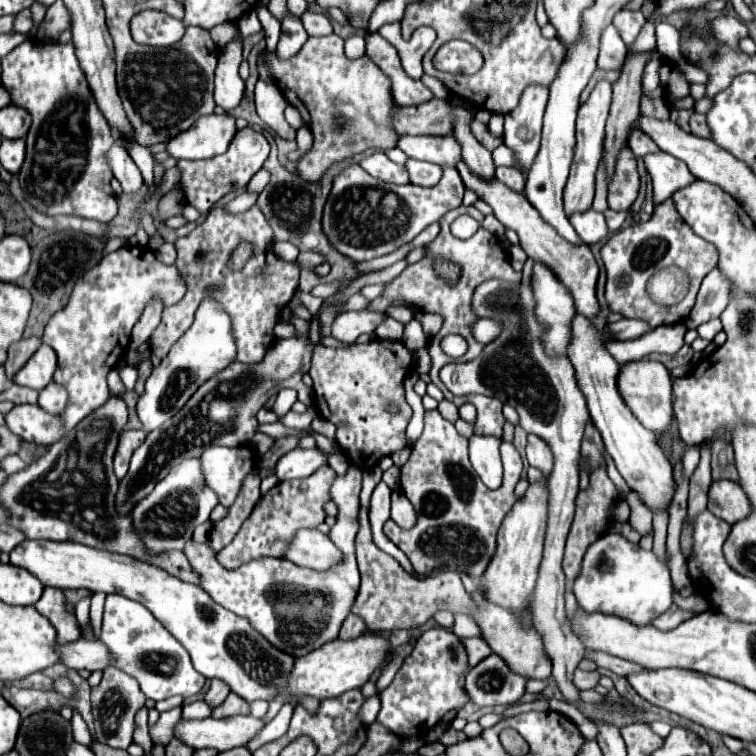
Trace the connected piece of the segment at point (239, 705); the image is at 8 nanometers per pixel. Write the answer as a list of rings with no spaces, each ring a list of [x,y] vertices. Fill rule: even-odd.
[[[231,693],[225,701],[223,701],[223,705],[219,705],[219,707],[215,707],[213,709],[213,715],[211,717],[227,717],[227,715],[247,715],[249,713],[249,705],[247,705],[247,701],[245,699],[241,699],[239,695],[235,695],[235,693]]]

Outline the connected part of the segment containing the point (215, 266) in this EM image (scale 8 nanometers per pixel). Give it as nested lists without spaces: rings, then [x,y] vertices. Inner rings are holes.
[[[215,205],[203,223],[199,223],[187,237],[177,239],[175,267],[179,269],[187,285],[187,293],[179,303],[163,309],[161,323],[149,339],[151,353],[163,359],[169,353],[171,345],[181,339],[181,335],[191,327],[201,301],[211,297],[221,303],[231,317],[231,331],[237,345],[235,361],[249,365],[259,363],[269,347],[273,347],[273,343],[277,341],[273,329],[281,319],[281,311],[299,289],[299,267],[277,257],[273,243],[273,229],[269,227],[269,221],[265,219],[265,215],[261,215],[261,209],[257,205],[243,213],[229,213],[223,209],[223,205]],[[243,241],[253,245],[253,253],[251,259],[247,259],[245,267],[235,271],[229,267],[229,261],[233,251]]]

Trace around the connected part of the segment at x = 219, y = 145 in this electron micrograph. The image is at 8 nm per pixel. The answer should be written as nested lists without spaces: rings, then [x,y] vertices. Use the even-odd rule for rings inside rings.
[[[205,115],[189,127],[189,131],[173,137],[167,141],[167,153],[173,159],[187,159],[187,161],[199,161],[199,159],[211,159],[215,155],[221,155],[233,135],[235,135],[235,119],[225,115]]]

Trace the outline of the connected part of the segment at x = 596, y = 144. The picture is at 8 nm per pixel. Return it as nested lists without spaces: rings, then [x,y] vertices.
[[[601,81],[591,91],[589,99],[579,107],[577,145],[575,145],[575,155],[573,155],[573,163],[571,163],[571,173],[569,173],[567,185],[563,189],[563,201],[565,201],[567,215],[577,213],[577,211],[587,211],[593,203],[595,173],[597,173],[601,153],[603,153],[603,137],[605,137],[605,121],[607,121],[607,115],[609,115],[609,105],[611,105],[611,83]]]

